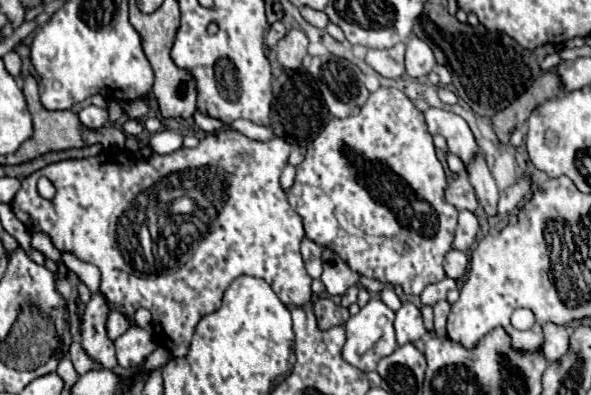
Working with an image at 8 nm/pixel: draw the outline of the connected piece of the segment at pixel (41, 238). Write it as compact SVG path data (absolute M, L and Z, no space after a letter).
M33 232L31 236L33 236L33 238L31 238L31 246L33 246L35 250L43 252L45 256L49 256L49 258L51 258L51 260L55 260L55 262L59 262L59 260L61 260L59 250L51 244L51 238L49 238L45 232Z

